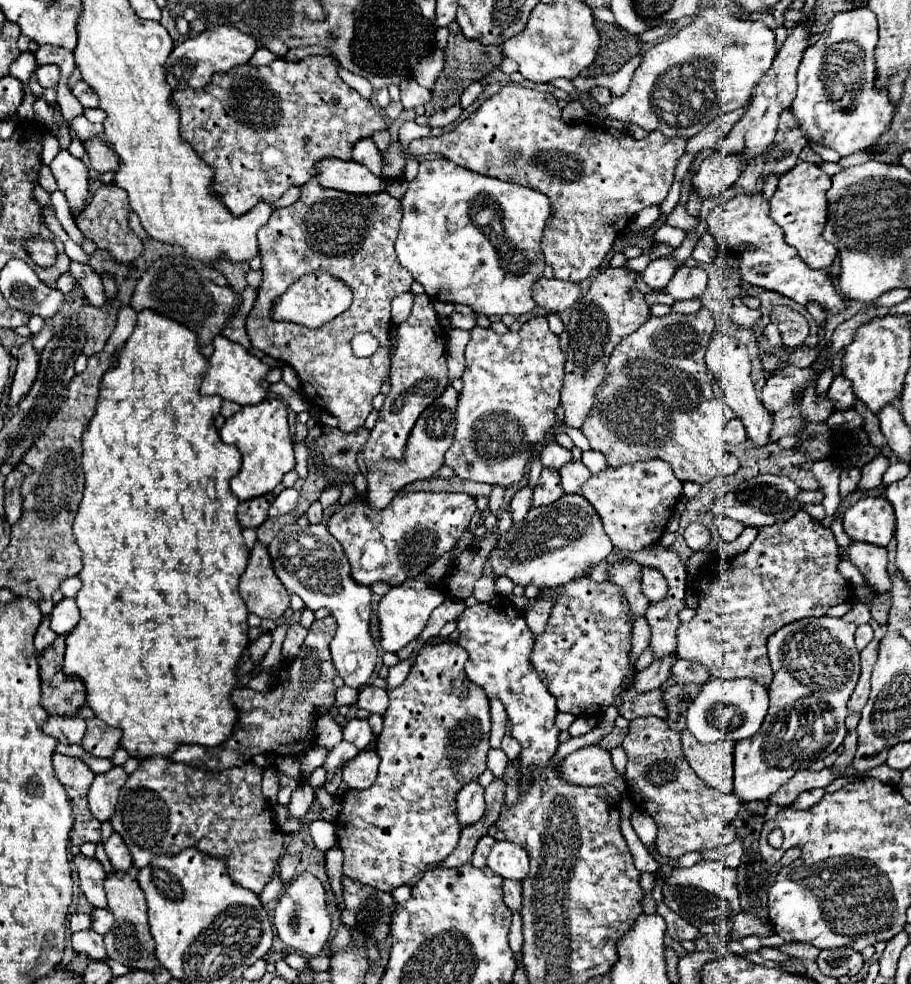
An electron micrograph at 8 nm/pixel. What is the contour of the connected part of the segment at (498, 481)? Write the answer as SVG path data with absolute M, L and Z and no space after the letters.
M533 317L523 323L523 327L507 335L497 335L493 329L473 327L469 345L465 349L465 371L463 371L463 389L457 403L457 427L455 437L445 453L445 465L455 471L457 477L491 483L501 487L511 487L525 477L529 459L537 459L541 449L537 445L553 437L553 427L557 421L559 391L563 385L565 353L561 351L559 337L549 329L545 317Z

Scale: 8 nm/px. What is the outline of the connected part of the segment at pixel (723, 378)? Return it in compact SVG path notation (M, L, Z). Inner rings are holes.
M717 331L715 337L711 339L707 353L705 353L705 363L707 367L713 371L721 391L723 391L723 399L725 403L733 409L733 413L743 421L747 437L757 445L757 447L765 447L767 443L771 443L771 427L773 427L773 419L771 415L765 411L763 403L757 399L755 389L753 389L753 381L751 381L751 363L749 363L749 353L745 349L745 345L737 343L733 337L729 337L727 333Z

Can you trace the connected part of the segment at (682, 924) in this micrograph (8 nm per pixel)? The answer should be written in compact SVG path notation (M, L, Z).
M657 877L655 880L655 886L652 891L652 895L656 901L657 913L665 919L667 923L667 933L675 939L675 941L685 941L685 939L691 939L691 941L697 941L701 937L699 929L693 927L691 923L687 923L683 917L675 915L669 907L664 903L664 897L662 893L663 880L661 877Z

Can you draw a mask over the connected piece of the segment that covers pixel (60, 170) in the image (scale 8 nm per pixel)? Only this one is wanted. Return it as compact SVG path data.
M61 149L49 167L53 171L53 177L57 179L57 187L67 195L71 213L81 213L89 195L89 177L83 161L75 159L69 151Z

